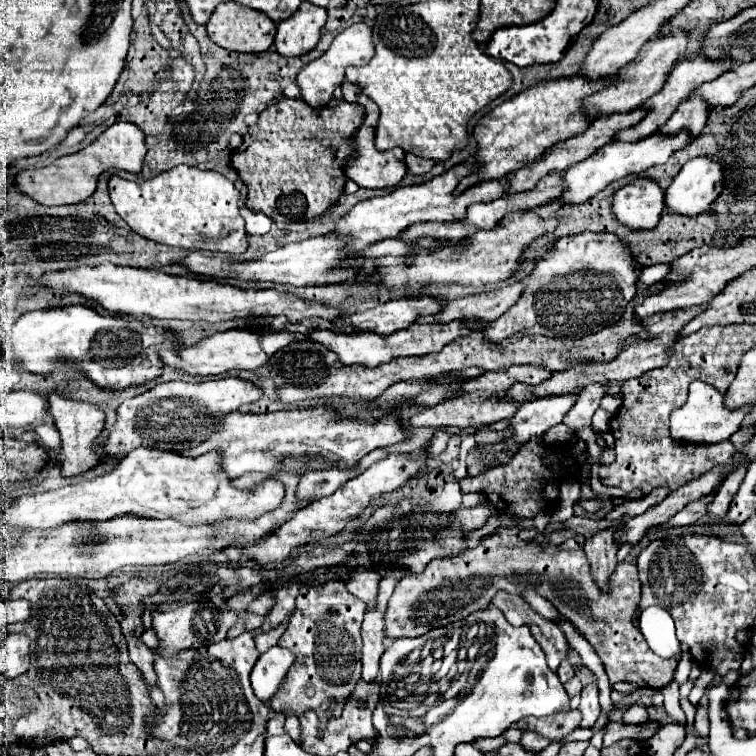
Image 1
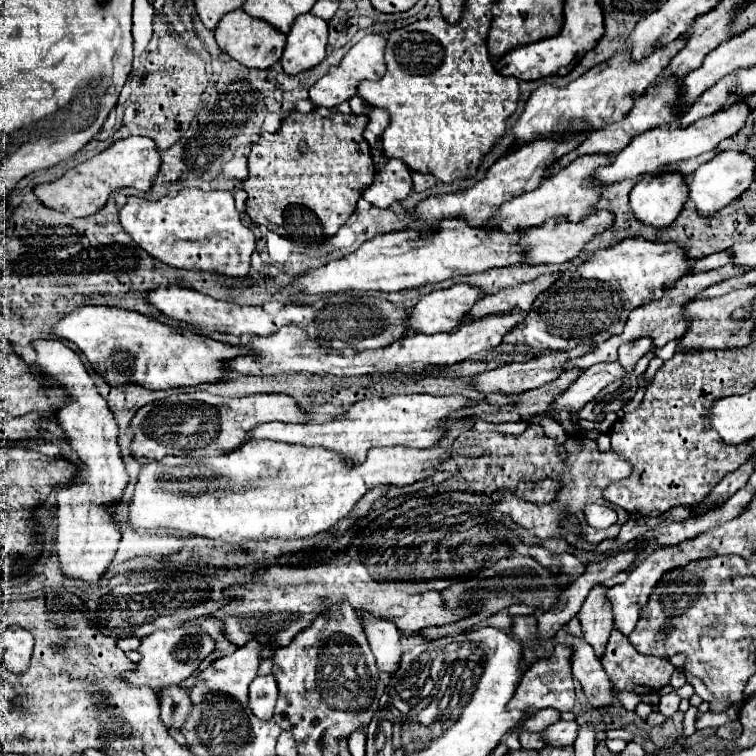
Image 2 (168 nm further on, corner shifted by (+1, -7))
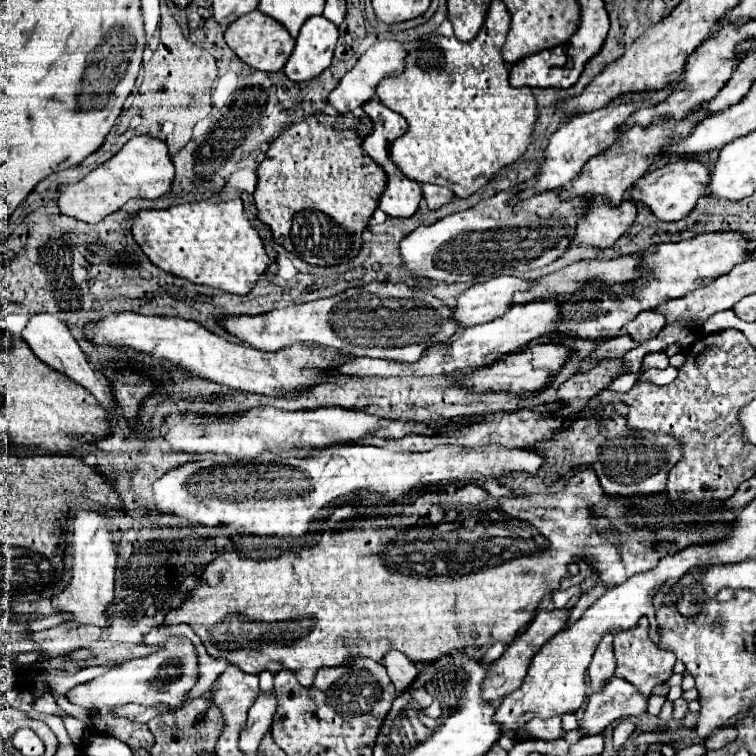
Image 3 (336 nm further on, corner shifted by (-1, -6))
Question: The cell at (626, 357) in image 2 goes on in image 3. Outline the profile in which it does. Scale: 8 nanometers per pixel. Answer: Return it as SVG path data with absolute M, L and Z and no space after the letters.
M646 310L646 312L640 312L630 324L626 324L624 330L632 336L634 342L642 344L654 338L658 330L662 330L664 326L666 326L666 318L662 318L662 314L658 314L656 310Z

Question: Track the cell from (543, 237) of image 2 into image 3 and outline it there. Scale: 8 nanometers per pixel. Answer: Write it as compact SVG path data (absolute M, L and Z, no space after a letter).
M596 200L596 202L590 204L590 208L586 210L584 220L578 224L574 244L590 244L594 248L610 248L620 238L622 232L626 234L626 230L632 226L634 218L636 218L636 204L634 204L634 200L626 200L620 206L610 206L608 202Z

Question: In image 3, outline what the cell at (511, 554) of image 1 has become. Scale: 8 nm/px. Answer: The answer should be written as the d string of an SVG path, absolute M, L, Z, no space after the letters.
M643 616L639 621L638 626L614 634L614 654L616 654L616 662L618 662L616 676L634 684L644 696L650 696L650 692L656 684L662 684L672 676L676 656L668 650L662 650L658 644L650 640L649 621L646 616Z

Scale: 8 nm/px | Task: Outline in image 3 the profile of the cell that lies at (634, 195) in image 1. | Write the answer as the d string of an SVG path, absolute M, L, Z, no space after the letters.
M682 158L678 162L668 162L662 168L648 172L638 182L634 182L632 200L646 204L660 220L676 222L686 218L694 210L698 198L706 194L708 184L710 184L710 164L700 162L696 158Z

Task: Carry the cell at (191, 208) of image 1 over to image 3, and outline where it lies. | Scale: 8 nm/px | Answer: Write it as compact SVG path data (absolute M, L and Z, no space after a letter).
M202 200L168 210L144 210L136 216L132 234L142 252L160 270L236 296L246 296L270 266L262 240L244 214L242 200L218 204Z

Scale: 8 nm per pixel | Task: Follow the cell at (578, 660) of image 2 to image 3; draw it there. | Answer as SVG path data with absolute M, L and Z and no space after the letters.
M612 678L602 692L592 692L584 720L580 724L590 736L600 734L614 720L626 716L642 716L646 712L648 698L644 698L630 682L622 678Z

